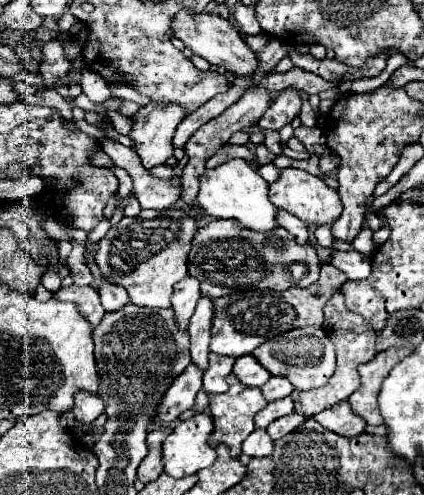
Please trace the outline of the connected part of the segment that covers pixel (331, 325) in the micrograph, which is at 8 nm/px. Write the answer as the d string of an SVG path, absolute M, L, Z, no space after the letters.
M335 292L331 296L331 300L324 307L323 330L327 332L327 336L331 338L337 350L337 370L335 374L329 378L329 382L323 388L315 388L315 390L307 390L299 394L299 402L303 408L305 416L315 416L327 408L337 406L339 402L347 400L357 388L359 388L359 374L357 374L357 366L363 362L373 360L373 356L377 354L375 350L375 340L377 340L377 332L354 312L351 312L345 306L345 299L341 292Z

